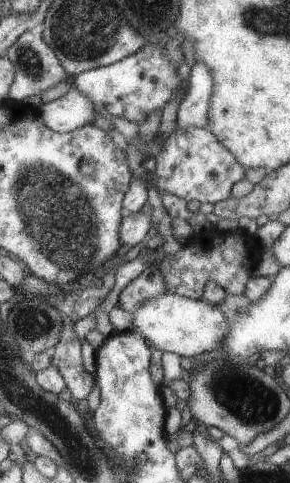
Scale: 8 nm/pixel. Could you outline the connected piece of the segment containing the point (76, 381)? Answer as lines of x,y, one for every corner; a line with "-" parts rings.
62,319
58,343
54,345
50,363
62,375
64,384
70,391
71,399
78,401
88,396
95,381
92,375
84,370
81,359
82,343
77,339
73,327
70,319

